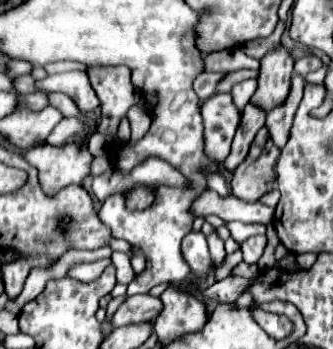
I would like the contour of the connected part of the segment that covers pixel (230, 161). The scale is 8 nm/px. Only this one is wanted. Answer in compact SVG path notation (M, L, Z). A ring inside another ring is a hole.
M248 102L246 108L242 110L242 122L240 122L240 126L236 130L230 154L222 162L224 170L232 172L246 158L246 152L248 152L248 148L250 148L256 132L264 126L264 120L266 120L266 110L262 110L262 108L258 108L258 106L254 106L254 104Z

